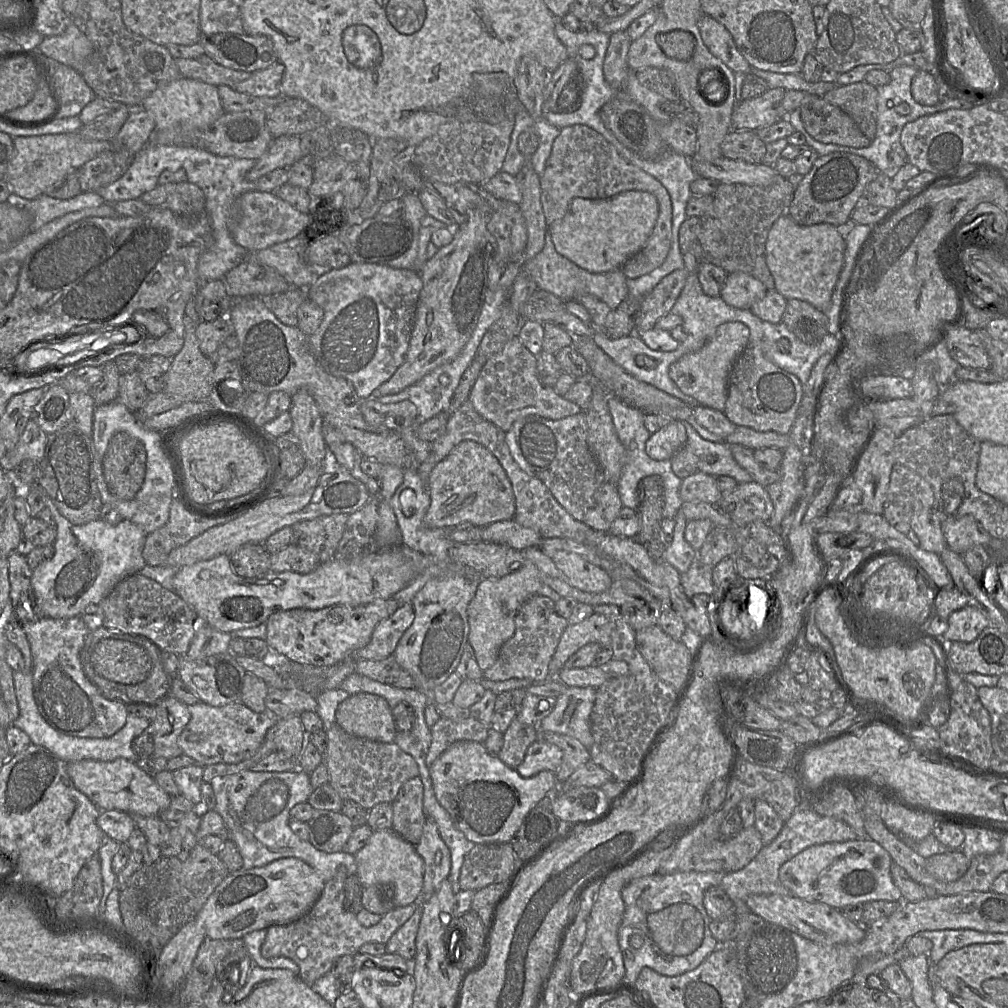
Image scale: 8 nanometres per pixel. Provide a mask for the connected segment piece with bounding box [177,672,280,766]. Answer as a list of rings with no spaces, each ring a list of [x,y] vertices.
[[[247,672],[240,701],[225,706],[211,706],[202,701],[188,705],[191,718],[177,741],[183,754],[204,766],[236,764],[250,758],[265,741],[268,730],[280,719],[266,708],[268,691],[269,686],[263,679]]]

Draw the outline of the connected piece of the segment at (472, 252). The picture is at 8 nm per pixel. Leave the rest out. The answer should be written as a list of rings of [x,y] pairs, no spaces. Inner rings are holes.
[[[473,210],[468,220],[453,228],[453,241],[438,249],[437,253],[428,259],[420,270],[423,287],[420,291],[409,347],[404,362],[398,367],[389,380],[381,384],[373,397],[397,394],[405,388],[417,383],[438,366],[453,360],[469,341],[481,313],[485,294],[488,289],[488,271],[496,248],[496,241],[487,229],[488,215]]]

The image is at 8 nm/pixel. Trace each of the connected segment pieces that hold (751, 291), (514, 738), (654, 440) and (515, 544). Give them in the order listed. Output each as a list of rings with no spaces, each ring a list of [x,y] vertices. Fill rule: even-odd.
[[[733,272],[727,275],[720,296],[732,307],[750,309],[766,292],[765,285],[758,279],[744,272]]]
[[[515,717],[503,733],[503,746],[498,758],[516,769],[524,760],[528,747],[538,739],[538,727],[521,722]]]
[[[674,420],[654,432],[646,442],[646,453],[655,460],[667,460],[687,443],[687,433],[682,421]]]
[[[514,519],[489,524],[485,527],[482,527],[481,533],[481,541],[505,544],[520,551],[524,551],[526,548],[531,546],[539,547],[542,539],[543,538],[534,530],[521,526]]]

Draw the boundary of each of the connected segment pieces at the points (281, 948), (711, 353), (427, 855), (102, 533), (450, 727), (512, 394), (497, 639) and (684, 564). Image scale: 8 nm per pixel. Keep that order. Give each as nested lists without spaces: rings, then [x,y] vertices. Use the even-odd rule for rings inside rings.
[[[339,866],[335,876],[325,883],[320,897],[307,914],[292,923],[268,927],[266,939],[261,947],[262,956],[291,959],[299,967],[300,979],[311,986],[317,979],[331,971],[333,963],[339,957],[354,956],[366,943],[386,944],[416,910],[415,903],[392,908],[382,916],[379,923],[371,927],[364,927],[358,922],[355,914],[345,909],[344,883],[347,877],[346,868]]]
[[[741,322],[721,324],[699,350],[671,364],[670,378],[684,394],[693,397],[702,406],[723,411],[727,401],[729,375],[735,361],[748,345],[749,336],[749,328]]]
[[[426,819],[419,842],[415,845],[417,853],[424,861],[424,879],[421,899],[426,901],[447,879],[451,870],[451,853],[441,838],[436,822]]]
[[[46,494],[45,506],[55,522],[54,556],[32,572],[35,614],[40,618],[70,618],[84,614],[88,604],[99,604],[124,578],[139,573],[146,562],[142,551],[147,534],[129,519],[110,525],[101,518],[76,525],[66,519]]]
[[[470,715],[461,721],[441,717],[431,728],[432,742],[426,757],[430,765],[453,743],[475,741],[484,743],[489,728]]]
[[[518,337],[510,339],[500,352],[484,362],[468,397],[474,409],[504,432],[509,431],[517,419],[529,415],[559,420],[582,411],[574,402],[558,395],[553,387],[540,382],[536,364],[536,356],[521,343]]]
[[[529,560],[514,573],[501,578],[483,578],[480,581],[475,596],[468,605],[467,615],[468,643],[472,646],[483,672],[495,663],[500,647],[515,633],[515,617],[521,605],[537,594],[542,584],[537,567]]]
[[[681,509],[673,519],[675,521],[673,538],[670,544],[666,546],[662,559],[682,574],[686,572],[694,560],[697,559],[697,552],[684,538],[684,530],[688,520]]]

